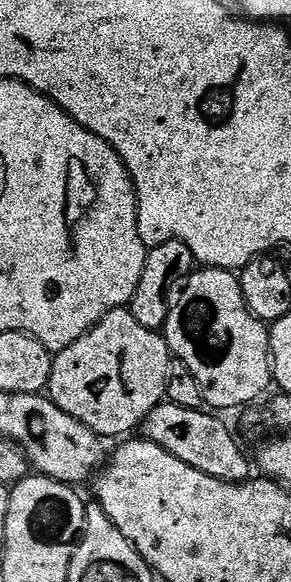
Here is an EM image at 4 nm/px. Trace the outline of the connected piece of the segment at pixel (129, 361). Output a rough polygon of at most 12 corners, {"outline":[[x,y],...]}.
{"outline":[[128,307],[55,352],[46,395],[128,437],[165,402],[163,334]]}

